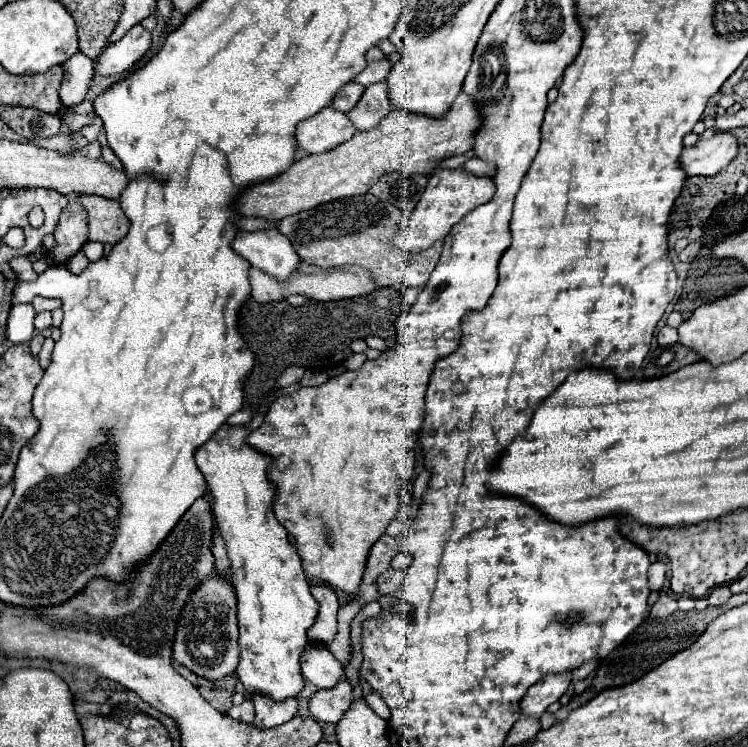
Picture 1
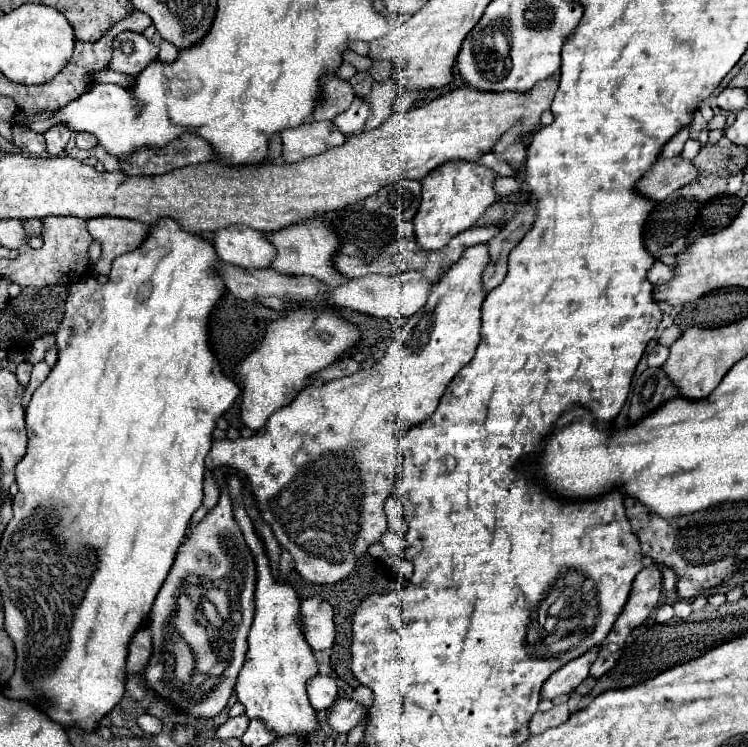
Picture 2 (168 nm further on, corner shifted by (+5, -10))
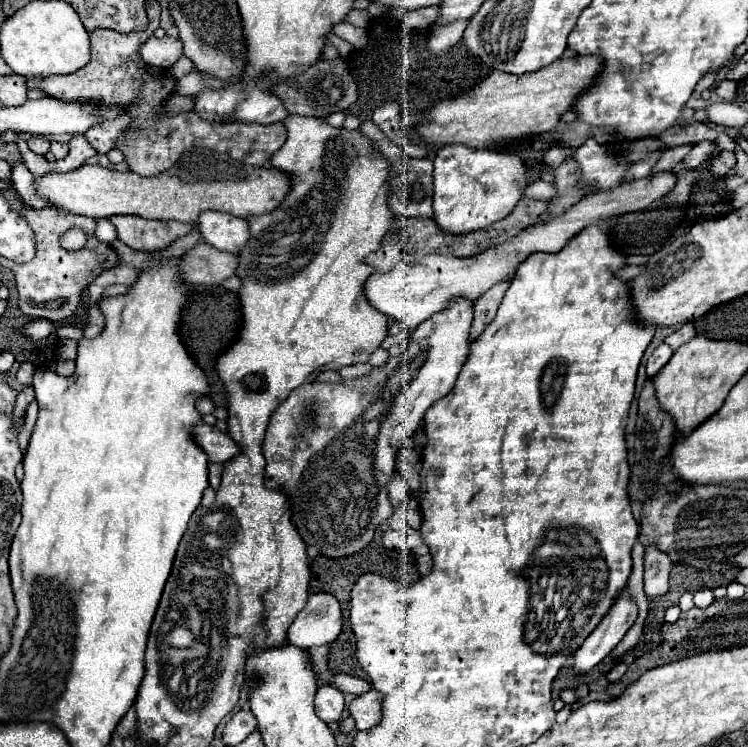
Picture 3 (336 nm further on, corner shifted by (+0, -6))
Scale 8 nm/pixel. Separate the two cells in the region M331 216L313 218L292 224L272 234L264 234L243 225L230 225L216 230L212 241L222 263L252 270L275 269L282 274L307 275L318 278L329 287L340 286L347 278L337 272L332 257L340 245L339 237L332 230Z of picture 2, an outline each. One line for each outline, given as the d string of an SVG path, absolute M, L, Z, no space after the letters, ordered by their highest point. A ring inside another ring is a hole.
M324 216L300 224L292 224L288 228L266 235L276 249L276 258L272 262L272 269L282 274L307 275L318 278L320 282L329 287L344 284L348 279L339 274L333 266L332 257L338 249L340 241L332 229L331 216Z
M230 225L216 230L214 237L212 243L222 263L252 270L272 269L276 249L264 232L243 225Z

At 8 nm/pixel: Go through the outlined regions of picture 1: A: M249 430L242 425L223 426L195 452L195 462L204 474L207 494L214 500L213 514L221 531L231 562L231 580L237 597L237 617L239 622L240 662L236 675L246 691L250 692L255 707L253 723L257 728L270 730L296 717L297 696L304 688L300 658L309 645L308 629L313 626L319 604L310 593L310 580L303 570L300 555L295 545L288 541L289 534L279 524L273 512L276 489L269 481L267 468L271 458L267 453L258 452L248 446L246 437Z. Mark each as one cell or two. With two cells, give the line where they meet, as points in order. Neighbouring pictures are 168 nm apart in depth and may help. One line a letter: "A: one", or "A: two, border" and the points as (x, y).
A: two, border (253, 695), (266, 695), (274, 700), (282, 700), (287, 697), (295, 699)

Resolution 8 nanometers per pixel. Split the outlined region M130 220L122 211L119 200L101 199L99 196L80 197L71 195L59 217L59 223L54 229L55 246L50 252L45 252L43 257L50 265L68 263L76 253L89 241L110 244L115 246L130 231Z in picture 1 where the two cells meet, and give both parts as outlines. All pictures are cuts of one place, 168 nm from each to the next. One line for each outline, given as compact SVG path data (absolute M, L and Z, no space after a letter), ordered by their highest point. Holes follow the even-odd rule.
M69 196L69 202L65 205L59 217L59 223L54 229L55 246L50 252L45 252L43 257L50 265L62 265L68 263L76 253L81 252L82 247L89 242L89 216L82 201L78 196Z
M80 195L89 216L89 241L115 246L130 231L130 220L119 200Z

